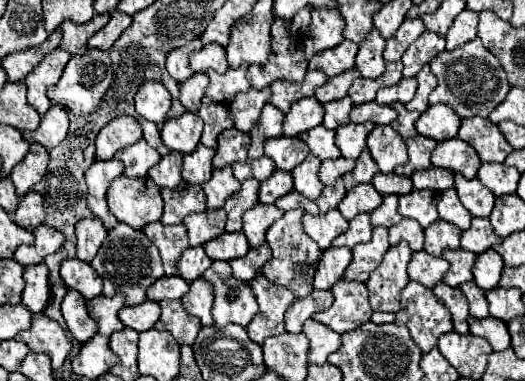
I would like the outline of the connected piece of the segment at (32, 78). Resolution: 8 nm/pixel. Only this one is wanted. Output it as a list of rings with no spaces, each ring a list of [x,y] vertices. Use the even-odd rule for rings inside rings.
[[[56,48],[50,54],[46,54],[44,60],[24,78],[24,84],[28,88],[28,102],[40,116],[44,116],[50,108],[46,90],[60,80],[68,60],[70,60],[70,52]]]

